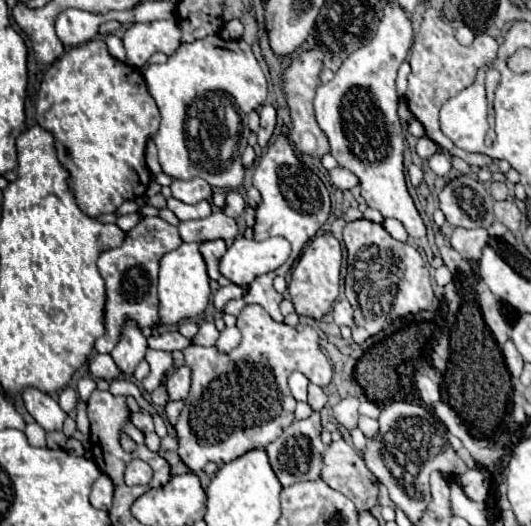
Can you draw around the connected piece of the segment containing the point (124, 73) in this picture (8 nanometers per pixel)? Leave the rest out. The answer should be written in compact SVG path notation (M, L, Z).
M101 38L89 40L81 46L65 52L43 76L37 100L37 122L55 136L57 152L61 164L71 172L69 186L75 194L79 208L97 218L107 212L115 212L123 202L137 200L145 194L151 180L149 168L145 164L147 142L159 130L159 110L153 96L147 90L145 78L139 68L115 60Z

